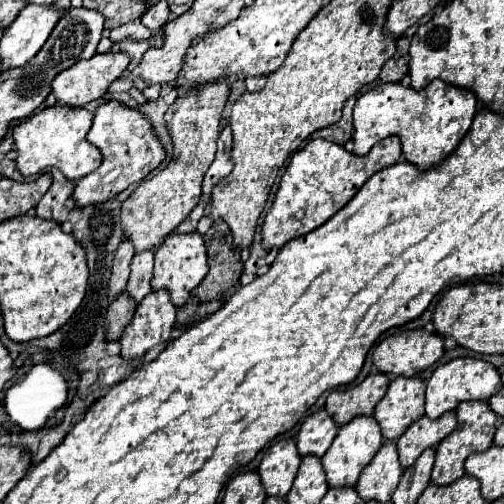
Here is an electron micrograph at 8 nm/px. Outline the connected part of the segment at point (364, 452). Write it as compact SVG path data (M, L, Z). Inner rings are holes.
M357 415L349 423L341 425L337 431L337 439L333 439L329 451L321 457L323 469L327 473L327 483L331 487L355 485L361 469L365 467L365 463L369 463L369 459L373 459L373 455L377 453L381 443L383 443L383 435L381 435L379 423L371 415Z

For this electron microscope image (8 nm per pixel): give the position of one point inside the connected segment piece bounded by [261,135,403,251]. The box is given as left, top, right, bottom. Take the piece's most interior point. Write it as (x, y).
(321, 178)

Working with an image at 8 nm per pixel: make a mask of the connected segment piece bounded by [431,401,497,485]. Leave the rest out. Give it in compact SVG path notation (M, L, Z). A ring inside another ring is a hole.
M465 401L459 403L457 409L457 427L451 435L447 435L439 445L437 445L437 457L435 457L435 467L431 473L431 481L435 485L449 485L453 481L457 481L459 477L465 475L465 459L467 455L475 453L475 451L485 451L493 445L493 435L495 435L495 423L497 423L497 415L493 415L491 407L487 401Z

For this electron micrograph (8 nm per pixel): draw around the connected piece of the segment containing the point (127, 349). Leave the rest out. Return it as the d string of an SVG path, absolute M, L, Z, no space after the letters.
M167 289L151 291L145 295L145 299L137 303L135 315L119 339L121 357L141 357L161 341L169 341L175 315L177 307L171 303Z

